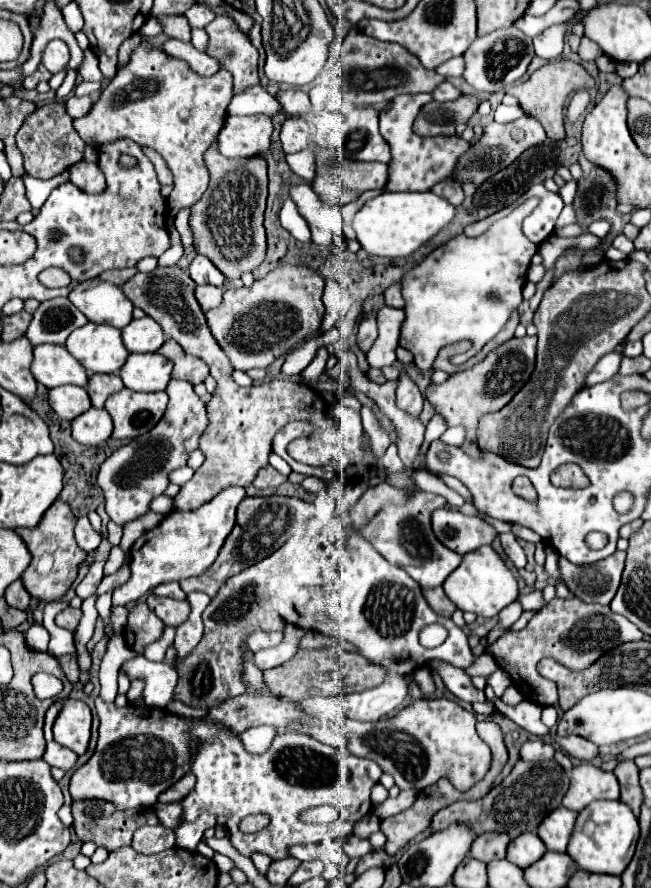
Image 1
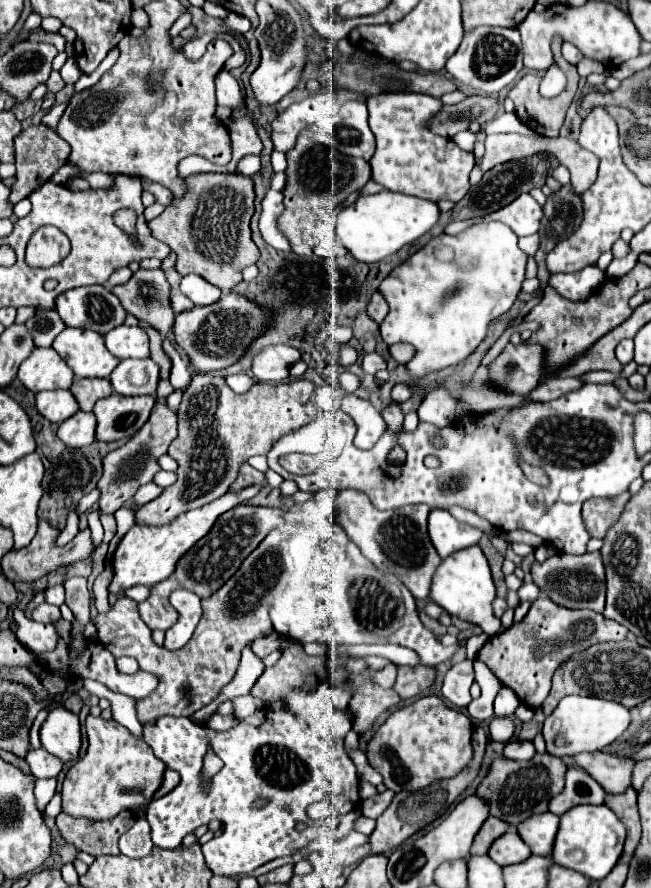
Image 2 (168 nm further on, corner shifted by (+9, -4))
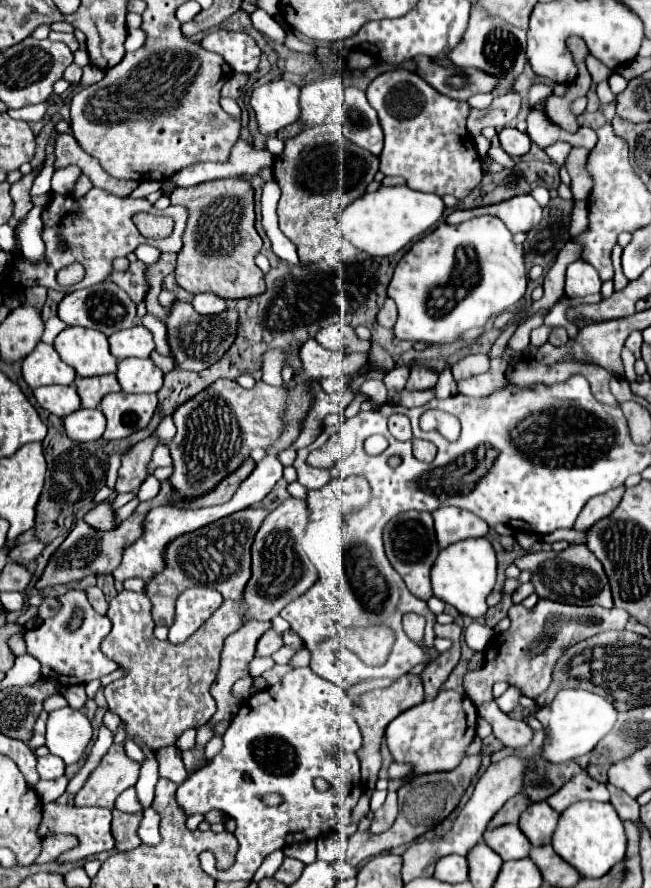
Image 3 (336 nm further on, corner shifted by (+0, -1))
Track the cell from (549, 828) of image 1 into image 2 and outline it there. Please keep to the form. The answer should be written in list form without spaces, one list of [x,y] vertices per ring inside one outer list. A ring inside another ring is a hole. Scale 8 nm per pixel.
[[[545,812],[539,816],[531,816],[523,828],[517,828],[519,836],[529,844],[533,854],[549,856],[553,850],[553,842],[559,830],[559,816]]]

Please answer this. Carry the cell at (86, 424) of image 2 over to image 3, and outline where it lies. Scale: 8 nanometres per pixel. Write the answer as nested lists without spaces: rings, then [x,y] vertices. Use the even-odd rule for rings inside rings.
[[[78,409],[74,413],[70,413],[68,417],[64,417],[64,427],[66,427],[66,435],[72,441],[94,441],[100,439],[104,429],[106,429],[106,419],[102,415],[102,411],[96,409]]]

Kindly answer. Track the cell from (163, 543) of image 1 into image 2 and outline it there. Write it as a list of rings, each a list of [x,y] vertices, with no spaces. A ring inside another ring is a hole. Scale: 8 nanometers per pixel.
[[[251,486],[251,488],[245,488],[245,490],[239,490],[239,492],[227,492],[223,494],[221,498],[197,508],[197,510],[191,510],[179,518],[175,518],[171,524],[167,526],[159,526],[159,528],[147,528],[147,526],[133,526],[125,536],[123,540],[119,542],[115,554],[113,554],[113,570],[115,570],[115,576],[111,580],[111,586],[109,586],[109,592],[111,594],[123,594],[127,588],[131,586],[137,586],[137,584],[143,584],[143,586],[153,586],[153,584],[159,584],[163,580],[167,580],[171,576],[171,572],[175,572],[177,568],[177,562],[201,540],[207,536],[207,532],[211,532],[215,520],[231,510],[235,504],[241,504],[245,502],[247,498],[255,496],[257,492],[261,490],[261,486]]]

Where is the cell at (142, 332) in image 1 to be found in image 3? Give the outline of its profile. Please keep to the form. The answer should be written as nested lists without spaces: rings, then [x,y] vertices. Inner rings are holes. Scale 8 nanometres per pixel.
[[[142,325],[124,329],[124,331],[116,331],[110,337],[110,353],[118,361],[128,359],[128,357],[150,357],[152,351],[154,351],[152,333],[146,331],[146,327]]]

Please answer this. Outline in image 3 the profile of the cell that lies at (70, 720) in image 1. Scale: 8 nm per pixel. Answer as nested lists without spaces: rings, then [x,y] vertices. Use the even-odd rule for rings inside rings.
[[[72,707],[56,709],[46,721],[46,747],[66,765],[76,763],[92,739],[92,725],[82,711]]]

